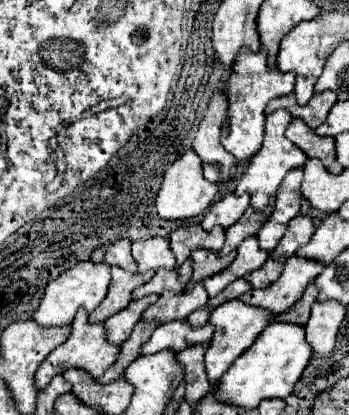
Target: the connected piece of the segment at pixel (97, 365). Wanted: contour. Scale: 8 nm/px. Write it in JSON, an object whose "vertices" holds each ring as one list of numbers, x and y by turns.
{"vertices":[[80,308,80,312,76,314,76,318,72,322,72,334,70,334,70,338,64,344,60,344,50,356,46,356,46,360,40,364,40,368,36,372,36,386,38,386,38,390,44,390,48,386,48,382,56,374,62,374,70,366,84,368,94,378,100,378,104,374,104,370,110,364,116,362,118,352,120,352,120,346,114,346,114,344,110,344,106,340,106,328,104,328,104,324,90,324,88,322,88,314,84,312,84,308]]}

